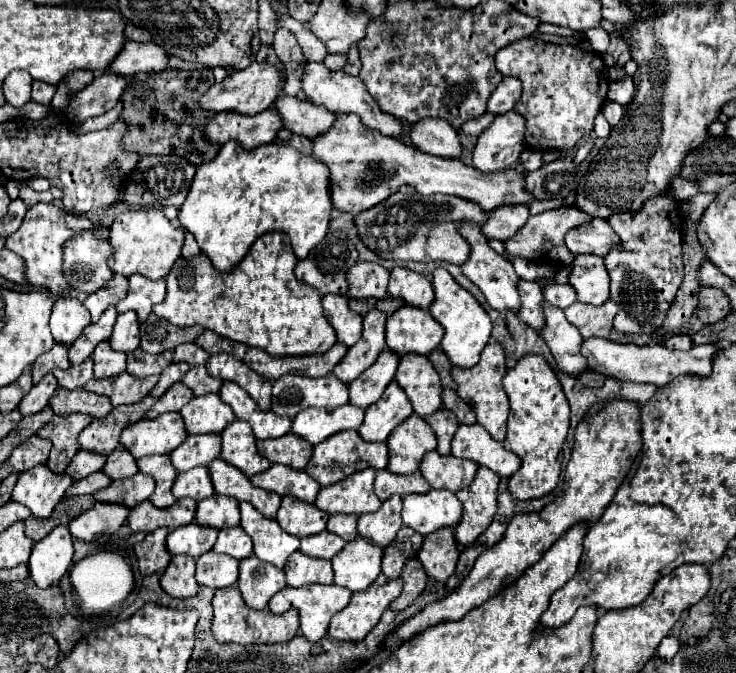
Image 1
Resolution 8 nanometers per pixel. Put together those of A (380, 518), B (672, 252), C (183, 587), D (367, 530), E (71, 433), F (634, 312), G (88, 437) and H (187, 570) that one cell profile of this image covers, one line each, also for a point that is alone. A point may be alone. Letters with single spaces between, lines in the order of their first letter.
A D
B F
C H
E
G

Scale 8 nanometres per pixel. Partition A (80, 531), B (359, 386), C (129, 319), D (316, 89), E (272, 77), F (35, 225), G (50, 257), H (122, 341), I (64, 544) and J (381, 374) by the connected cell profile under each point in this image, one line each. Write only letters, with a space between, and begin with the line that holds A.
A
B J
C H
D
E
F G
I

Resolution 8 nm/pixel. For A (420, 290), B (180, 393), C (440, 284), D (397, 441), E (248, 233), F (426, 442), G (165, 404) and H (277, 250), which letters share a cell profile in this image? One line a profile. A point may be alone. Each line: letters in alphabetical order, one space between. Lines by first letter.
A
B G
C
D F
E
H

